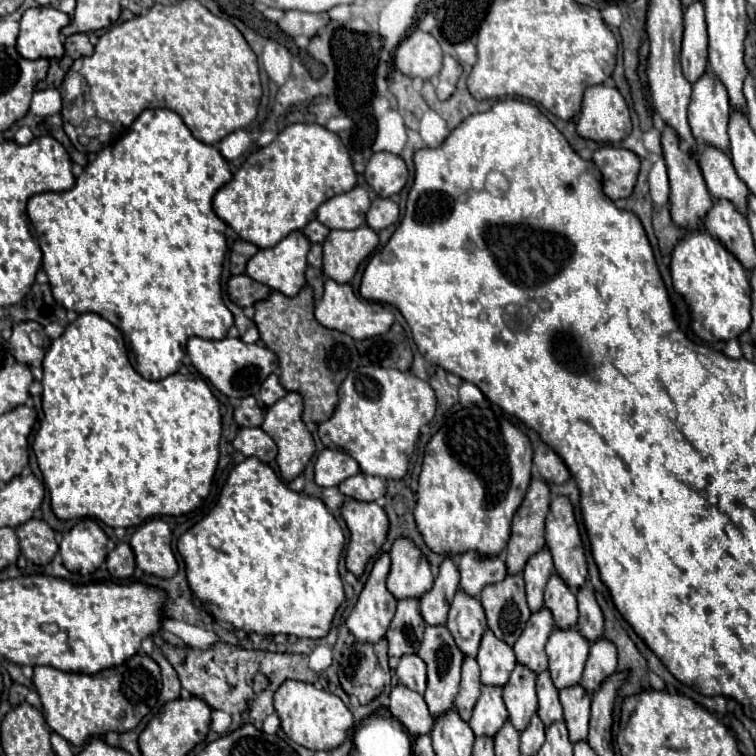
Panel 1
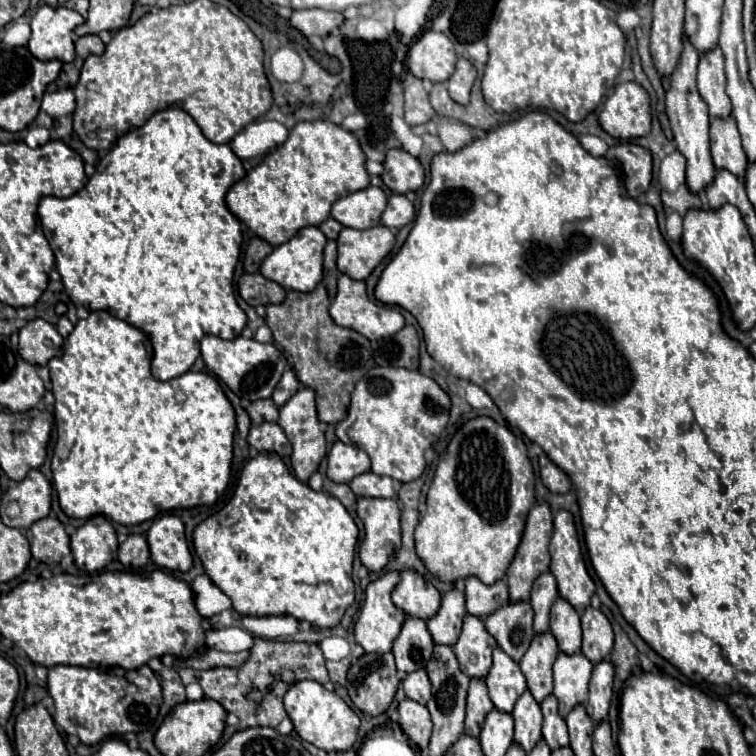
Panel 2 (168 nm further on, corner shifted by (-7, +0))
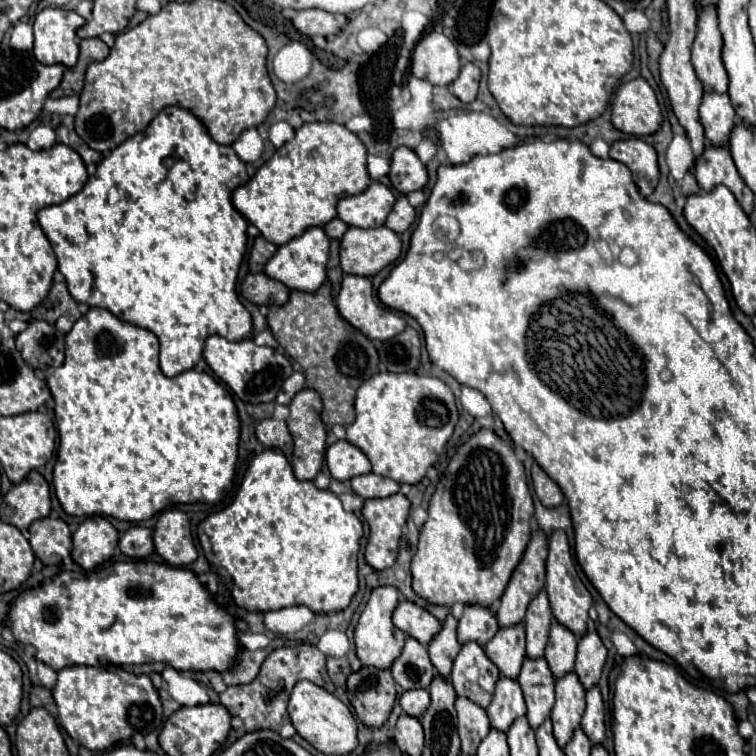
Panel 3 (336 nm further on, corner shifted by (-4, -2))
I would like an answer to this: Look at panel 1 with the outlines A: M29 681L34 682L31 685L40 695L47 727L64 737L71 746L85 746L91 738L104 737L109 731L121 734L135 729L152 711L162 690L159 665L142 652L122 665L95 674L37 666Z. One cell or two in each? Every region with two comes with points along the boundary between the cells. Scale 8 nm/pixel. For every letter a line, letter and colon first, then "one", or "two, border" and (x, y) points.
A: one

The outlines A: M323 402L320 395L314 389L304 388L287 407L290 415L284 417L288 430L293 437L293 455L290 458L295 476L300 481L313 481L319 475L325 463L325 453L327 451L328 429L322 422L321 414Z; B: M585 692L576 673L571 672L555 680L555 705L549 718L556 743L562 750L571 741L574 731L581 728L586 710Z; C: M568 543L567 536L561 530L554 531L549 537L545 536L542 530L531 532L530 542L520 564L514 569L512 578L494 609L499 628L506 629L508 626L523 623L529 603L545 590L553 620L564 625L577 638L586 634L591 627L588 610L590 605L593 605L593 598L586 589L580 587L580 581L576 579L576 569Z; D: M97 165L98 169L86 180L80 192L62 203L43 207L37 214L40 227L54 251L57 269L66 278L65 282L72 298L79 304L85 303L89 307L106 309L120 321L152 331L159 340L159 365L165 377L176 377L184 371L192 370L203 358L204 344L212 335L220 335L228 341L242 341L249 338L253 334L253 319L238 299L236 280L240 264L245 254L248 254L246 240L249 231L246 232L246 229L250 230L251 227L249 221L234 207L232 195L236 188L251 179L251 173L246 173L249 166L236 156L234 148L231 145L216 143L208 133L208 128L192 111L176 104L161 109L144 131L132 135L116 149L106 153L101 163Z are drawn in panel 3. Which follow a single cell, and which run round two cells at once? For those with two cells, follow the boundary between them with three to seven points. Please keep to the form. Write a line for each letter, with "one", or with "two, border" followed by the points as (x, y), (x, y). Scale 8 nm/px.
A: one
B: one
C: two, border (548, 537), (548, 548), (544, 565), (545, 589)
D: one

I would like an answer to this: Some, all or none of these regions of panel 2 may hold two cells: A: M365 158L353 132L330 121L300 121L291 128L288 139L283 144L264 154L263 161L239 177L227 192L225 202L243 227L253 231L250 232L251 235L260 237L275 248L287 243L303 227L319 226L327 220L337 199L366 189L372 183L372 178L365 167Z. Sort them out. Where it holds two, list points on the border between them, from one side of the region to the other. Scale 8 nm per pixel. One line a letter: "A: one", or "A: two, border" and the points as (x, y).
A: one

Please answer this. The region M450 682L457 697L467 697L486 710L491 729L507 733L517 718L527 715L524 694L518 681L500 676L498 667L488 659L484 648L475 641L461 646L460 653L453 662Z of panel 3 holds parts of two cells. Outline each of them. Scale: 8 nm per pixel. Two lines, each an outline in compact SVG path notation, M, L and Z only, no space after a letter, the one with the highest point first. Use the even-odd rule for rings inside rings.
M470 641L461 646L450 677L457 697L467 697L486 710L492 702L498 679L500 671L488 659L481 645Z
M500 676L486 713L491 729L504 733L508 732L517 718L527 715L524 694L517 680Z

